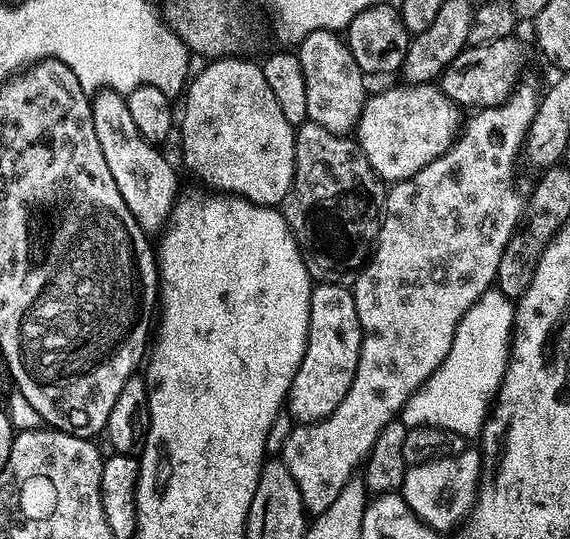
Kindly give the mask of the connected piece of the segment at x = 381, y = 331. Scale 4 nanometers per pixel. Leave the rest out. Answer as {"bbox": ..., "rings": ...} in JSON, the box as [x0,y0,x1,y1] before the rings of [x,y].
{"bbox":[279,96,538,517],"rings":[[[519,96],[506,100],[504,104],[499,104],[496,108],[482,108],[476,111],[474,113],[476,116],[470,121],[469,119],[466,121],[462,134],[454,141],[448,151],[439,158],[435,158],[435,162],[423,166],[423,170],[419,170],[419,174],[415,174],[409,180],[396,181],[385,193],[381,229],[377,235],[377,243],[372,249],[367,263],[360,269],[362,272],[358,274],[357,281],[351,284],[351,291],[355,298],[355,310],[359,314],[361,331],[365,335],[361,341],[361,357],[359,358],[359,366],[355,370],[355,378],[351,382],[351,390],[347,390],[343,402],[339,402],[337,409],[326,420],[317,420],[314,424],[297,424],[294,427],[294,432],[286,438],[285,445],[279,452],[280,459],[285,461],[287,470],[291,470],[291,478],[295,478],[295,486],[299,490],[305,511],[310,517],[323,514],[323,510],[327,510],[327,506],[331,506],[331,502],[335,502],[335,498],[339,498],[339,490],[343,490],[343,486],[347,484],[350,477],[358,471],[373,448],[373,443],[379,437],[379,432],[383,430],[383,426],[395,419],[404,404],[408,402],[409,397],[424,384],[425,379],[437,369],[443,362],[443,358],[447,356],[447,350],[451,348],[453,334],[457,329],[457,321],[461,320],[465,311],[481,295],[494,287],[499,270],[499,258],[503,258],[503,250],[507,246],[511,234],[517,228],[517,221],[521,218],[523,207],[522,197],[517,197],[516,192],[509,186],[509,171],[512,170],[517,155],[519,157],[522,155],[525,137],[529,134],[529,127],[534,114],[537,113],[538,106],[536,99],[532,100],[529,96]]]}

